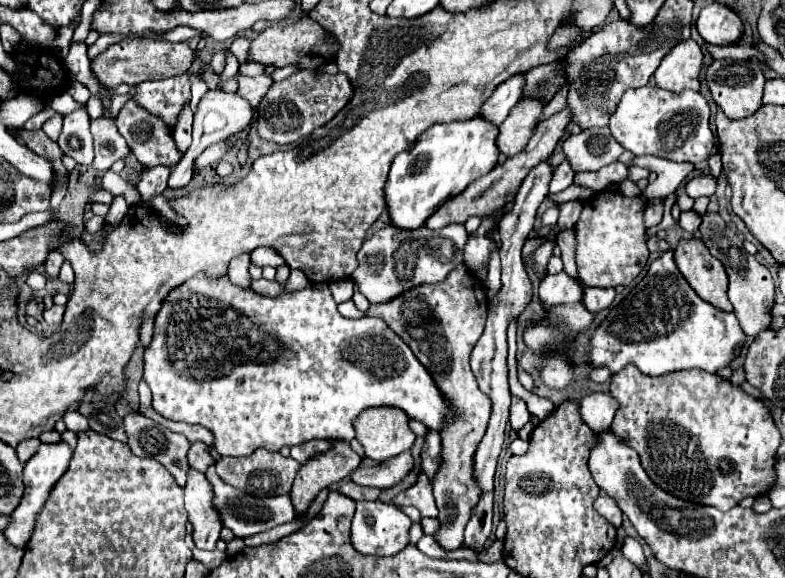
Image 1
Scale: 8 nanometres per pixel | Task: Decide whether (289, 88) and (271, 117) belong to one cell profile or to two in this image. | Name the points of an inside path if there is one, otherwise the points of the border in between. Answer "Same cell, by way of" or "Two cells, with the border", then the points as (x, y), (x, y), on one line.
Same cell, by way of (277, 119)

